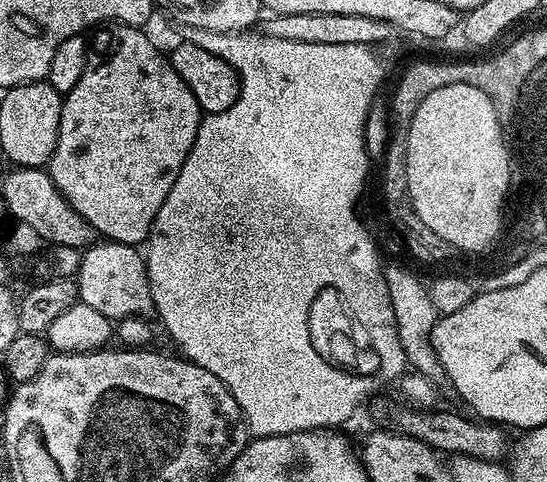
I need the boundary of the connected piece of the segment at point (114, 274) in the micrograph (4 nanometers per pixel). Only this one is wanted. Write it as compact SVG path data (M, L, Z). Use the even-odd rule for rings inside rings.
M95 242L81 253L76 273L78 300L100 310L111 322L129 316L149 317L154 312L146 261L137 247L117 242Z

